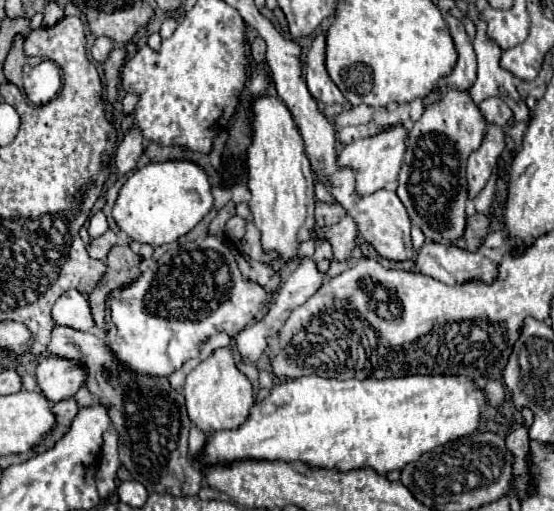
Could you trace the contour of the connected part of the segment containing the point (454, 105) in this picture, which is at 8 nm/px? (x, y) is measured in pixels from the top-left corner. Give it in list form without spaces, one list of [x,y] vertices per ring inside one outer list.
[[[445,16],[445,22],[449,26],[459,58],[451,74],[445,78],[447,90],[441,100],[429,104],[409,132],[407,152],[395,190],[395,194],[407,208],[411,222],[425,234],[427,240],[439,244],[449,244],[461,238],[465,232],[465,204],[469,200],[465,166],[469,154],[481,146],[487,126],[479,106],[469,94],[469,88],[475,84],[475,54],[471,50],[471,40],[467,38],[461,20]]]

